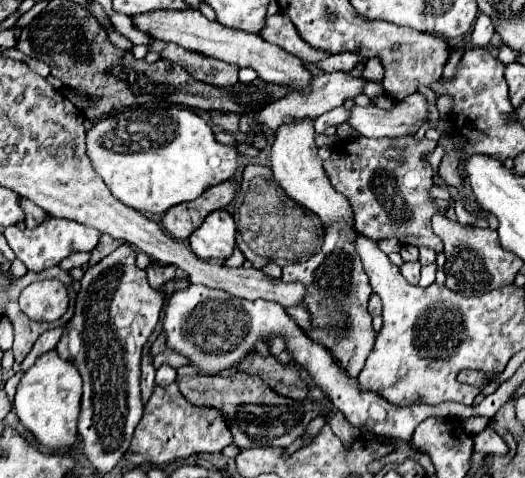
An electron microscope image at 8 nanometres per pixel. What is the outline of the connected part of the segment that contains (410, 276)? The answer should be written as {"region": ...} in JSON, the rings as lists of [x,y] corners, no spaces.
{"region":[[[406,262],[400,266],[400,272],[408,280],[408,284],[416,286],[420,280],[420,262]]]}

